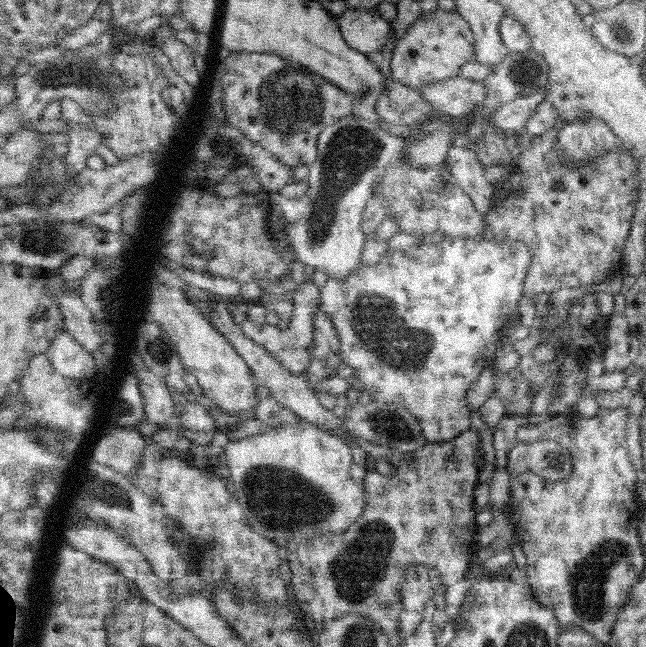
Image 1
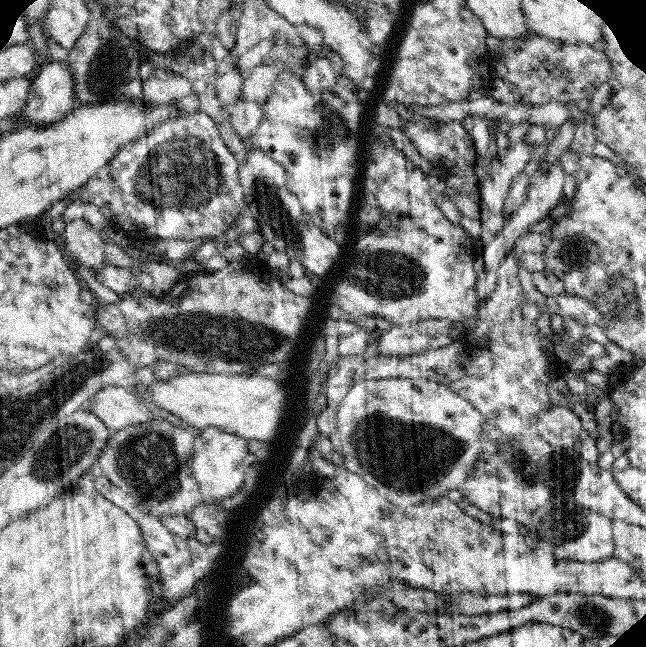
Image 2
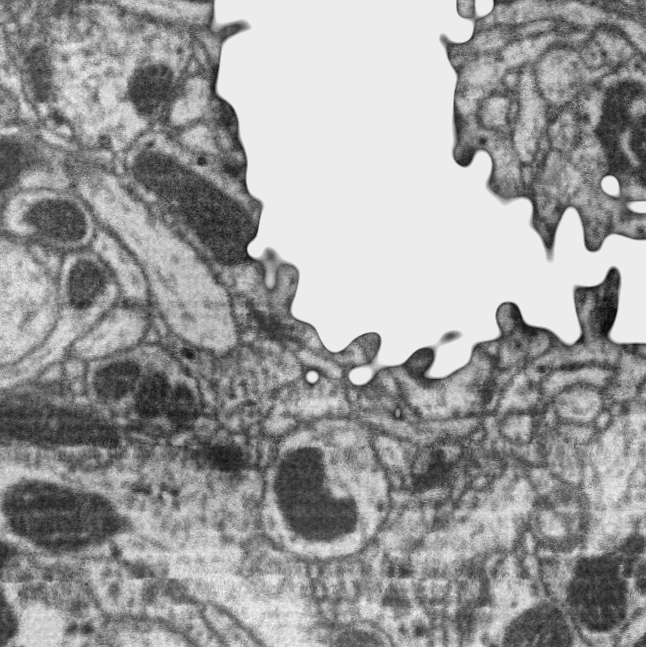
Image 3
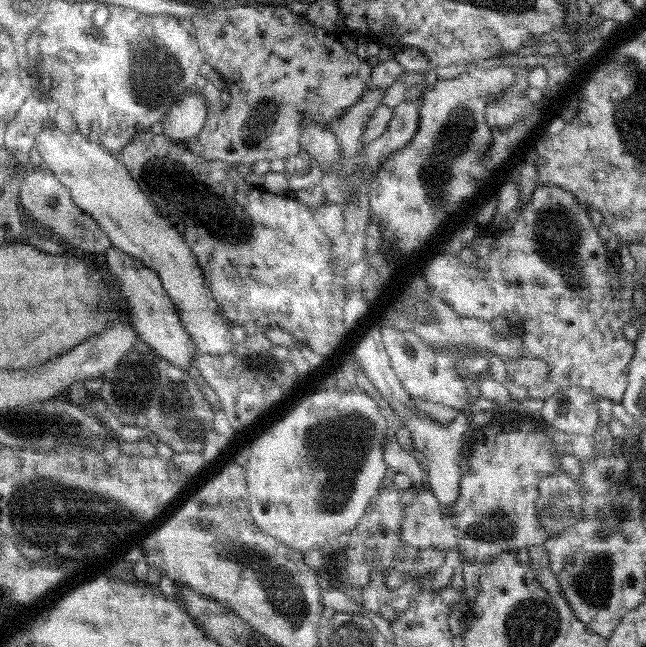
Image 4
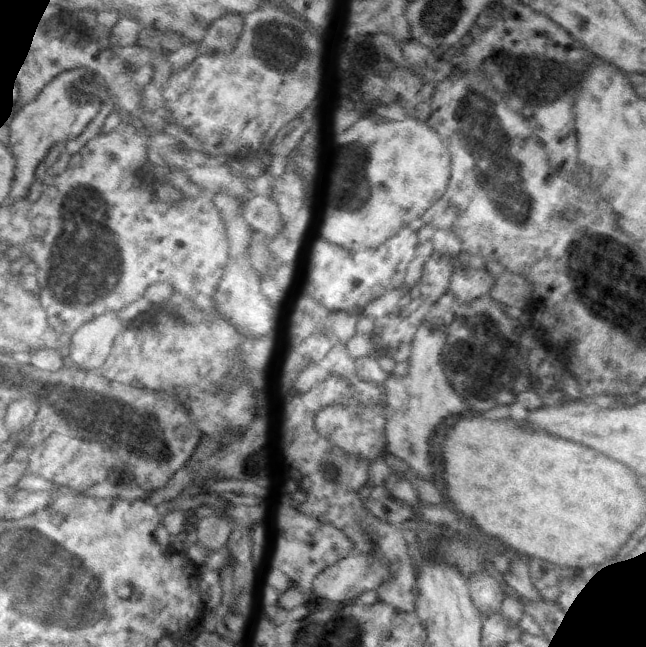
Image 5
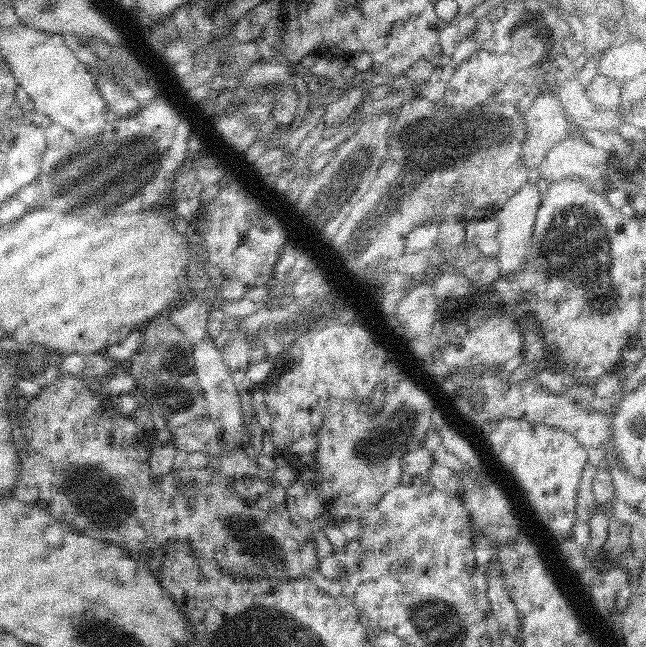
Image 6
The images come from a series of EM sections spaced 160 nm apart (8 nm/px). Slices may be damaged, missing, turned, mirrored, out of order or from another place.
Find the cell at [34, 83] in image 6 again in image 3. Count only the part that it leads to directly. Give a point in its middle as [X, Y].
[197, 307]

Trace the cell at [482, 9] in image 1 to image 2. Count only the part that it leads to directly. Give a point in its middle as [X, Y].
[345, 35]

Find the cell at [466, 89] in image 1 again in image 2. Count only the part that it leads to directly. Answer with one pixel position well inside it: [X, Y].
[261, 80]

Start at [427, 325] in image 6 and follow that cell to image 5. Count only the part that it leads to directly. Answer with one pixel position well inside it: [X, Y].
[237, 299]

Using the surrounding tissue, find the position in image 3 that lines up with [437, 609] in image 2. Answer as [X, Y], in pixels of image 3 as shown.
[217, 625]

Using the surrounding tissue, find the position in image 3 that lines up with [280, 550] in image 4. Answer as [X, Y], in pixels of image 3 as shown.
[290, 560]

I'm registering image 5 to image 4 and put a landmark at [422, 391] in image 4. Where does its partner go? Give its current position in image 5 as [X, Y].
[289, 200]

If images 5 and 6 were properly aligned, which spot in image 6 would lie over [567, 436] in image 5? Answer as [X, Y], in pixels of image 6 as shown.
[55, 342]

